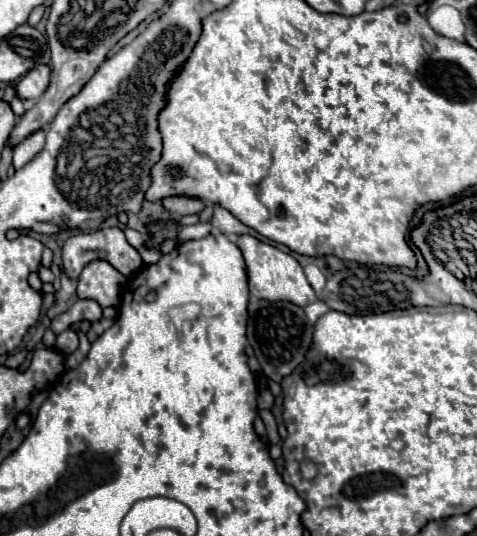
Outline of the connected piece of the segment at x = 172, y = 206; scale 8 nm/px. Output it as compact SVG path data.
M174 195L172 199L162 201L168 213L174 215L190 215L190 213L200 213L204 209L202 199L188 199L186 195Z

